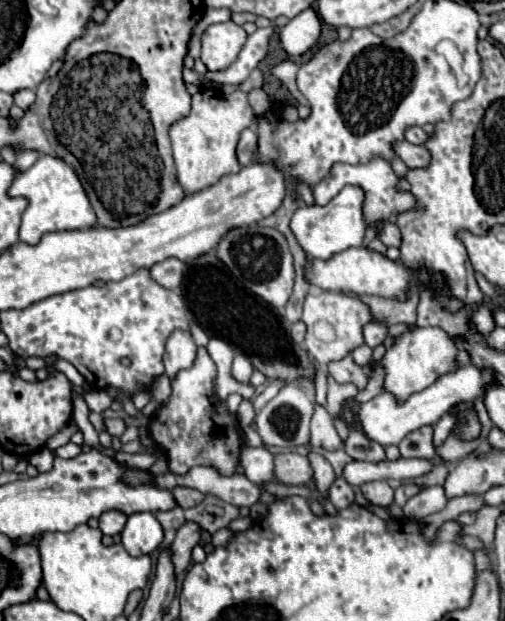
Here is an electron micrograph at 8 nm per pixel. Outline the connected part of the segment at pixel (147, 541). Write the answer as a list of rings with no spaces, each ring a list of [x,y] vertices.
[[[137,512],[137,514],[129,516],[129,520],[121,532],[121,540],[123,540],[125,550],[131,556],[151,554],[163,542],[163,528],[157,522],[155,514]]]

